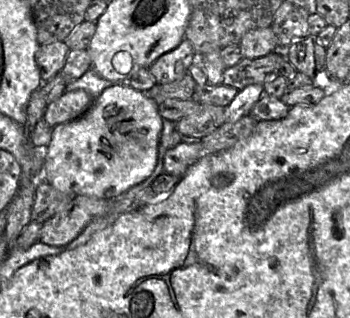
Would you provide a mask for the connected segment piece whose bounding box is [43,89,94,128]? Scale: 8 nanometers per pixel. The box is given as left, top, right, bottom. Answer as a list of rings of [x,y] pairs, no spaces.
[[[83,89],[66,91],[61,97],[48,104],[43,120],[52,128],[82,116],[93,103],[92,96]]]

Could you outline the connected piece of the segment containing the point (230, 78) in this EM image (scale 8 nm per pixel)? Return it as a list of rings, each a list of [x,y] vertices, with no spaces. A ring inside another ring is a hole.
[[[280,50],[259,58],[242,58],[236,65],[225,68],[221,84],[239,91],[252,84],[263,86],[279,75],[284,61],[285,55]]]

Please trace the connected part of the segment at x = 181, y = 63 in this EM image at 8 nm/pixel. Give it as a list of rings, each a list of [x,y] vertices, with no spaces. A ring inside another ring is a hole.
[[[184,38],[173,50],[162,54],[149,67],[157,84],[168,84],[181,79],[194,62],[192,43]]]

